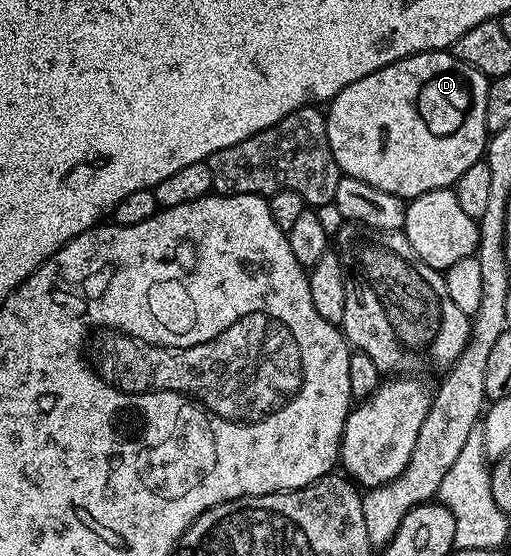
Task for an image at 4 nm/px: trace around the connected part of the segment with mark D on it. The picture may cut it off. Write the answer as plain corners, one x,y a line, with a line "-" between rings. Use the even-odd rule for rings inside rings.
441,50
438,52
419,52
413,56
402,58
398,62
390,62
374,74
366,74
366,78
358,78
358,82
350,82
350,86
336,95
327,105
326,119
328,121
328,137
330,138
330,150
338,162
341,173
353,176
362,182
370,182
370,186
378,186
378,190
386,190
386,194
400,196
405,202
412,200
415,196
426,194
430,190
439,188
452,188
470,166
481,163
486,152
486,145
490,139
490,133
486,126
486,94
488,93
489,77
484,76
474,66
466,66
451,51

